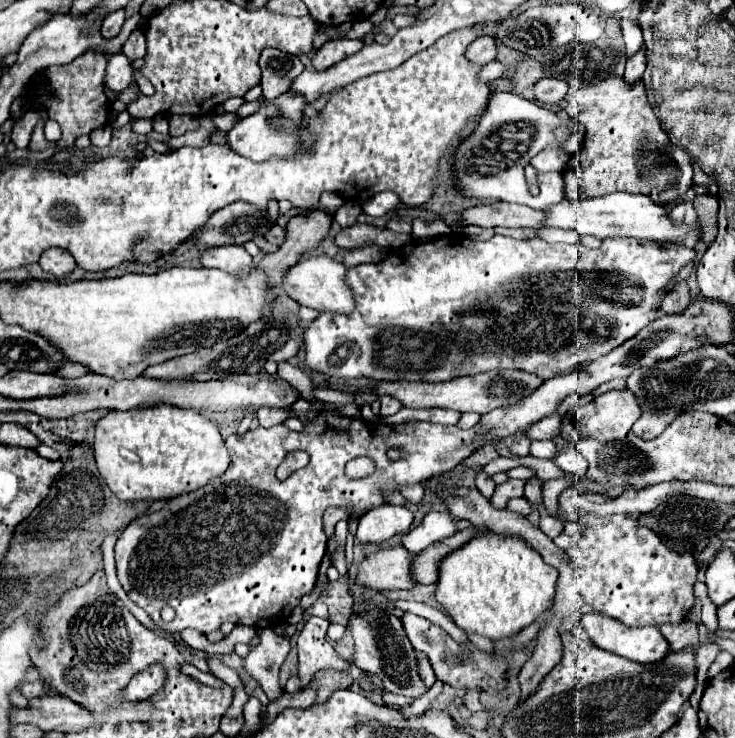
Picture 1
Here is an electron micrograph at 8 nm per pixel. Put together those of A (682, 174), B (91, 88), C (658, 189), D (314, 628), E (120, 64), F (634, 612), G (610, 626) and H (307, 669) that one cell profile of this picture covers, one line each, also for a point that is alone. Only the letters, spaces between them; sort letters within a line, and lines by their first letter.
A C
B
D H
E
F
G

